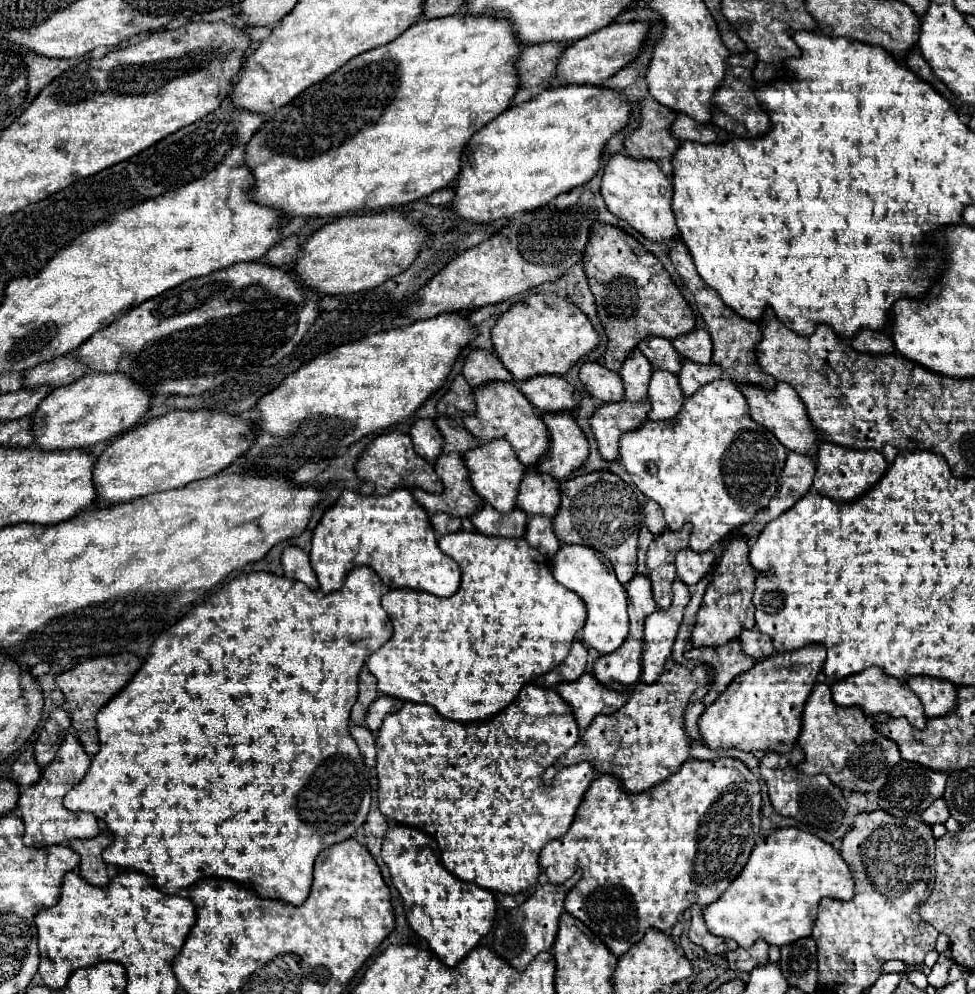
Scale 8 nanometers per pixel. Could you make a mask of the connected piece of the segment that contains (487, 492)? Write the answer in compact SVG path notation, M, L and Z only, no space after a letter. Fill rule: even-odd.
M493 438L489 442L479 442L475 448L465 452L463 460L465 460L465 466L469 470L469 480L473 484L473 490L487 504L497 508L499 512L509 512L511 508L515 508L515 496L519 492L519 482L523 478L525 466L515 456L515 452L513 452L511 444L507 444L507 440Z

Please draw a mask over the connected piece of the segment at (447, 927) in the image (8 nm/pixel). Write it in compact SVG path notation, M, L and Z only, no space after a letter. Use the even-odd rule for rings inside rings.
M405 824L389 826L383 838L381 856L403 898L407 922L413 932L429 942L431 950L443 960L443 964L459 964L459 960L463 960L493 928L497 909L493 892L451 876L443 864L439 864L439 848L435 846L433 836Z

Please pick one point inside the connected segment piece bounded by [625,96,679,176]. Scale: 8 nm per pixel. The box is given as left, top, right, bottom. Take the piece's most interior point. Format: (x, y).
(652, 140)

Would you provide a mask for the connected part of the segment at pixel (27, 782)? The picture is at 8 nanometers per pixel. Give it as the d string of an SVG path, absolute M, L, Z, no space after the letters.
M21 756L13 768L11 768L11 774L13 774L13 780L19 784L19 786L31 786L35 784L35 780L39 780L41 776L41 766L37 762L33 762L31 756Z

